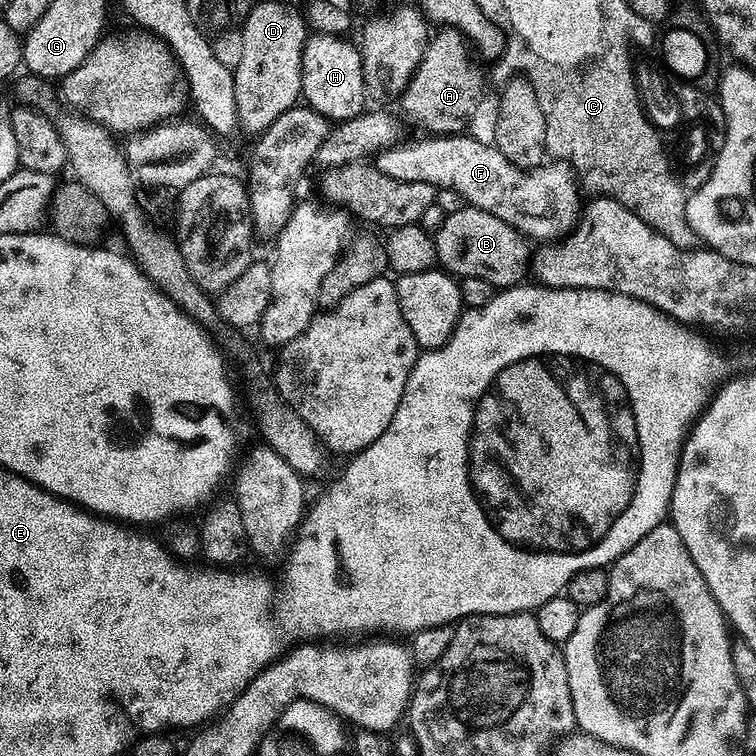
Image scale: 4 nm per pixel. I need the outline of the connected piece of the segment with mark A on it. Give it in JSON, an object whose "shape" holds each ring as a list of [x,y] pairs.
{"shape":[[[441,27],[429,39],[422,62],[416,68],[398,103],[409,118],[432,134],[460,134],[472,120],[480,104],[480,68],[470,45],[456,28]]]}

